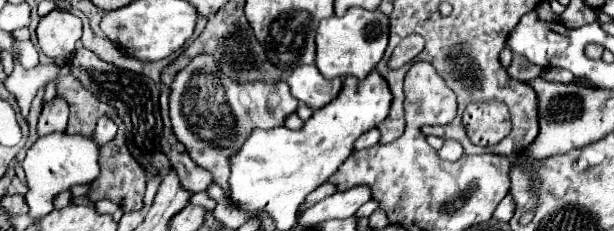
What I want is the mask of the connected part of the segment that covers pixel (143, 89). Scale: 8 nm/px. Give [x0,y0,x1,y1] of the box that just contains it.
[68,46,170,178]

